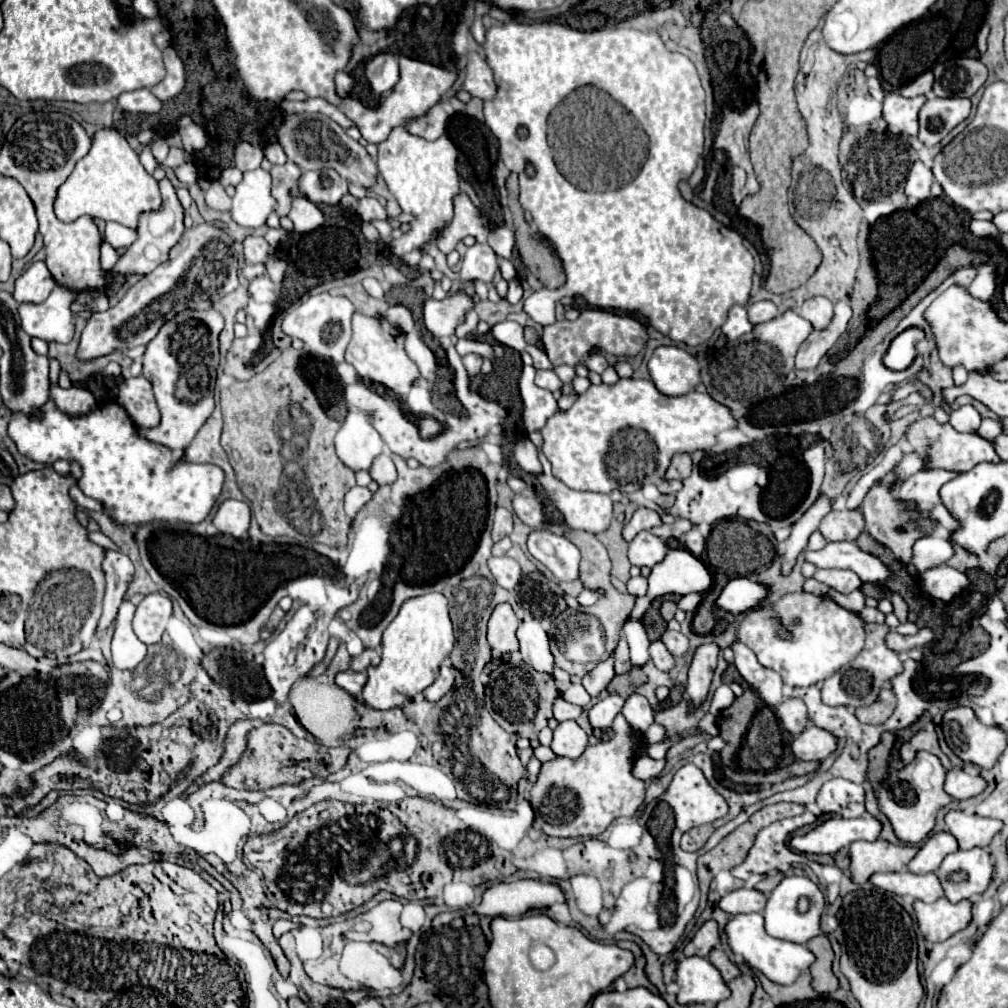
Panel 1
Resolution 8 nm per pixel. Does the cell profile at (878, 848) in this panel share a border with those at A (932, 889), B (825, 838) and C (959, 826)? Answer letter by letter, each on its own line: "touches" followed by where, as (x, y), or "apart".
A: touches (885, 872)
B: touches (862, 839)
C: apart

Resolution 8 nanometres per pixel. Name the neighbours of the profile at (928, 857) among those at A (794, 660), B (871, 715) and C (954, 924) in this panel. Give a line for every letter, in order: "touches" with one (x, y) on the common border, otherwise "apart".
A: apart
B: apart
C: apart

